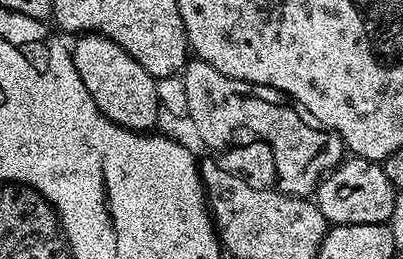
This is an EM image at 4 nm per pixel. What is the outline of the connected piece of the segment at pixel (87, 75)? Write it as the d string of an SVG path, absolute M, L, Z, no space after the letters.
M87 33L72 42L71 52L75 71L79 71L79 79L83 79L83 87L91 91L91 99L95 99L95 107L107 119L111 119L119 127L134 131L149 131L154 128L159 114L157 100L157 81L119 43L107 39L98 33Z

